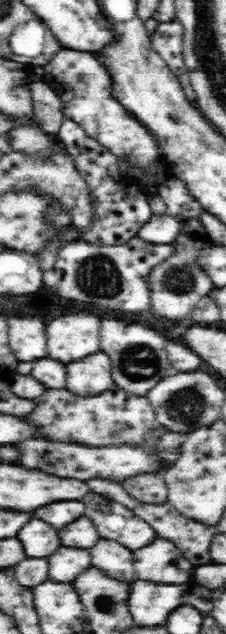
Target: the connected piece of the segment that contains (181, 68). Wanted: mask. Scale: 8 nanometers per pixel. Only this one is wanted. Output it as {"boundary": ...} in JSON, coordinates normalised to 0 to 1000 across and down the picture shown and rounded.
{"boundary":[[[770,30],[735,36],[704,36],[664,57],[690,84],[717,88],[752,112],[779,118],[827,155],[858,161],[867,148],[832,118],[832,107],[814,104],[805,96],[810,65],[796,35]]]}

